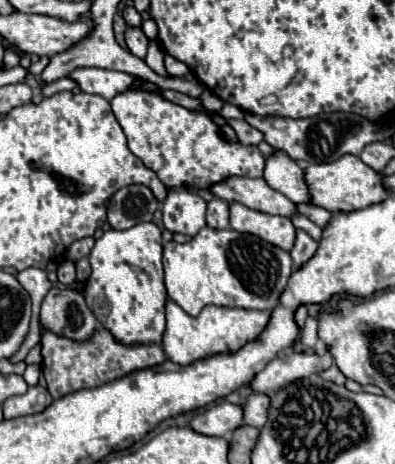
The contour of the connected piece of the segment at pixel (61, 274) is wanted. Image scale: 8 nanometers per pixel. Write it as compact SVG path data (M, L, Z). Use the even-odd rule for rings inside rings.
M66 260L66 262L62 262L62 264L58 266L58 280L60 280L60 284L64 284L64 286L68 286L68 284L72 284L72 282L76 280L74 262Z

